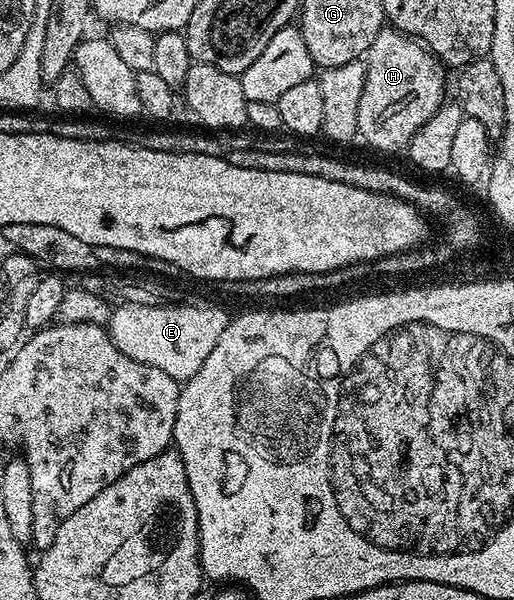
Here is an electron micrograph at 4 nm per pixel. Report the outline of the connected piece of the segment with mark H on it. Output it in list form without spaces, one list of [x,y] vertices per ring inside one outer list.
[[[382,29],[369,46],[365,64],[365,80],[363,81],[363,97],[359,97],[359,125],[357,134],[366,139],[377,151],[401,151],[409,146],[411,137],[431,121],[431,117],[446,102],[445,74],[446,68],[440,59],[425,46],[424,43],[405,35],[396,29]]]

